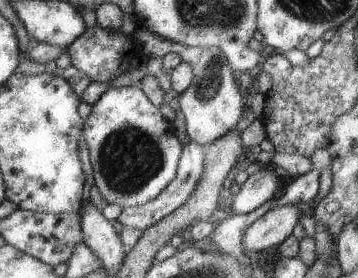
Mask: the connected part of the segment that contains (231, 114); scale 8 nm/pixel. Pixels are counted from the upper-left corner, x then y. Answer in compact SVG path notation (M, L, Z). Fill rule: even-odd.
M171 44L171 53L177 53L183 61L195 69L192 86L180 94L180 109L185 115L185 132L191 142L205 147L237 126L245 114L245 92L238 82L238 75L230 67L224 52L217 47L186 47Z

